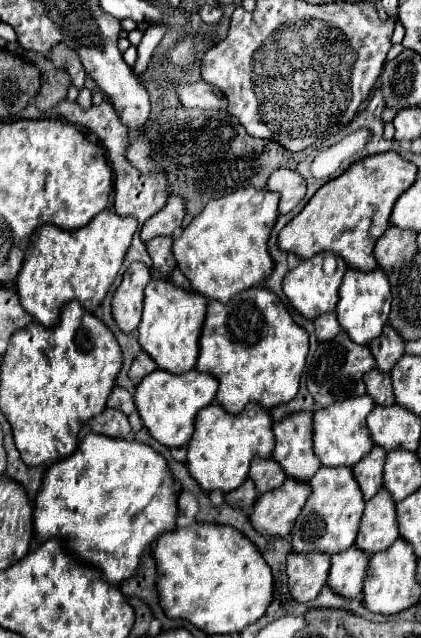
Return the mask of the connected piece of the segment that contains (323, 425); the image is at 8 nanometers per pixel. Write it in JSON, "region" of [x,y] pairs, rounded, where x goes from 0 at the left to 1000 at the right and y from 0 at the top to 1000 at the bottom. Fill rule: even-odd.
{"region":[[[865,618],[803,633],[784,633],[784,639],[755,639],[746,646],[741,693],[746,693],[746,712],[760,718],[765,730],[841,730],[884,705],[888,696],[869,671],[869,652],[879,649],[884,639],[888,630],[879,627],[879,621]]]}

